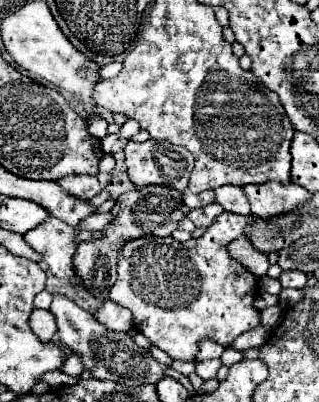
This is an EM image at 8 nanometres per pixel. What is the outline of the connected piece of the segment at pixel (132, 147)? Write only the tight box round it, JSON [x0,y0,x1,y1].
[125,140,193,192]

